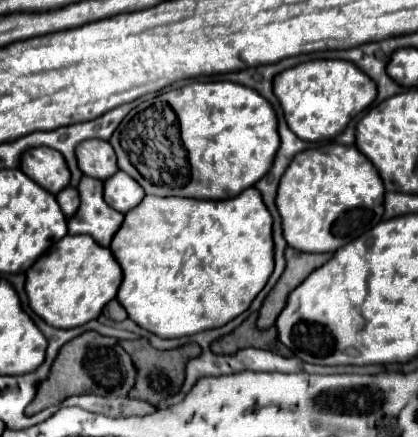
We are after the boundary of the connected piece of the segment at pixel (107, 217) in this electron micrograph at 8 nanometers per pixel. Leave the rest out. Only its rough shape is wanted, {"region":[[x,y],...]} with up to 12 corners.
{"region":[[82,177],[80,207],[68,233],[86,233],[108,247],[122,213],[102,197],[102,181]]}

